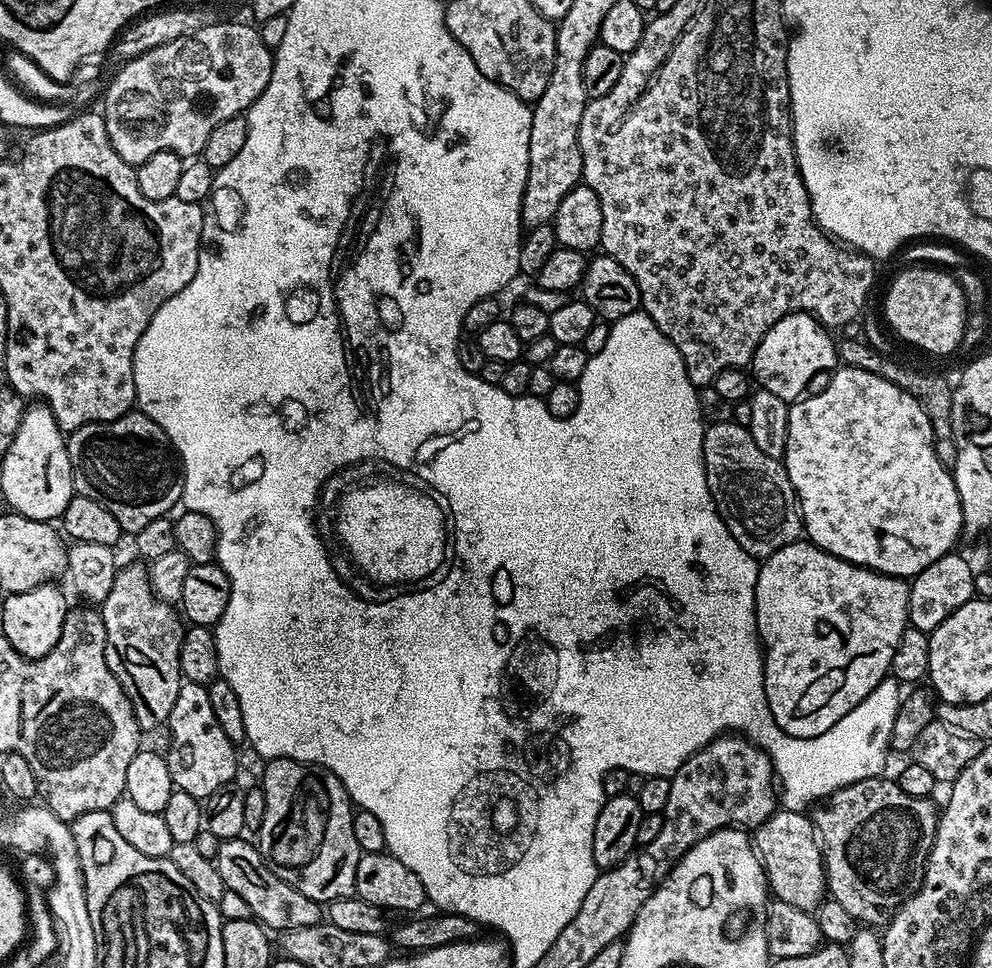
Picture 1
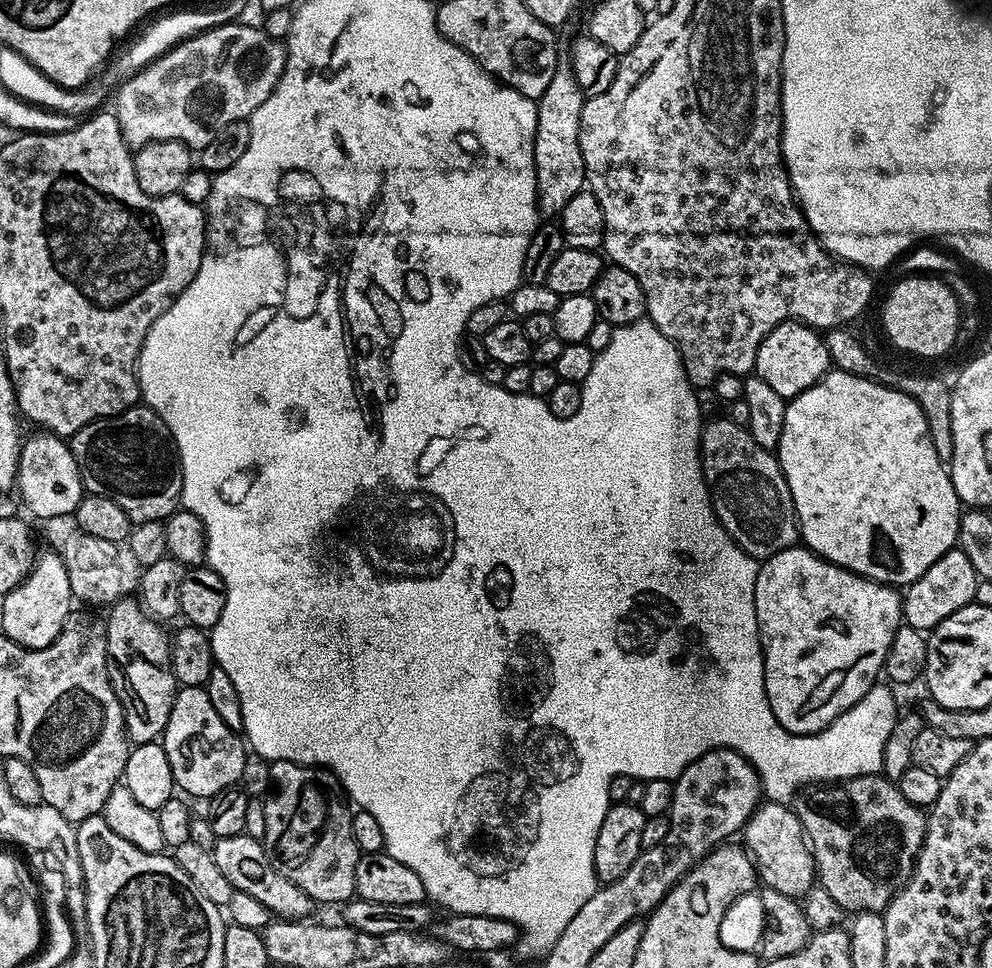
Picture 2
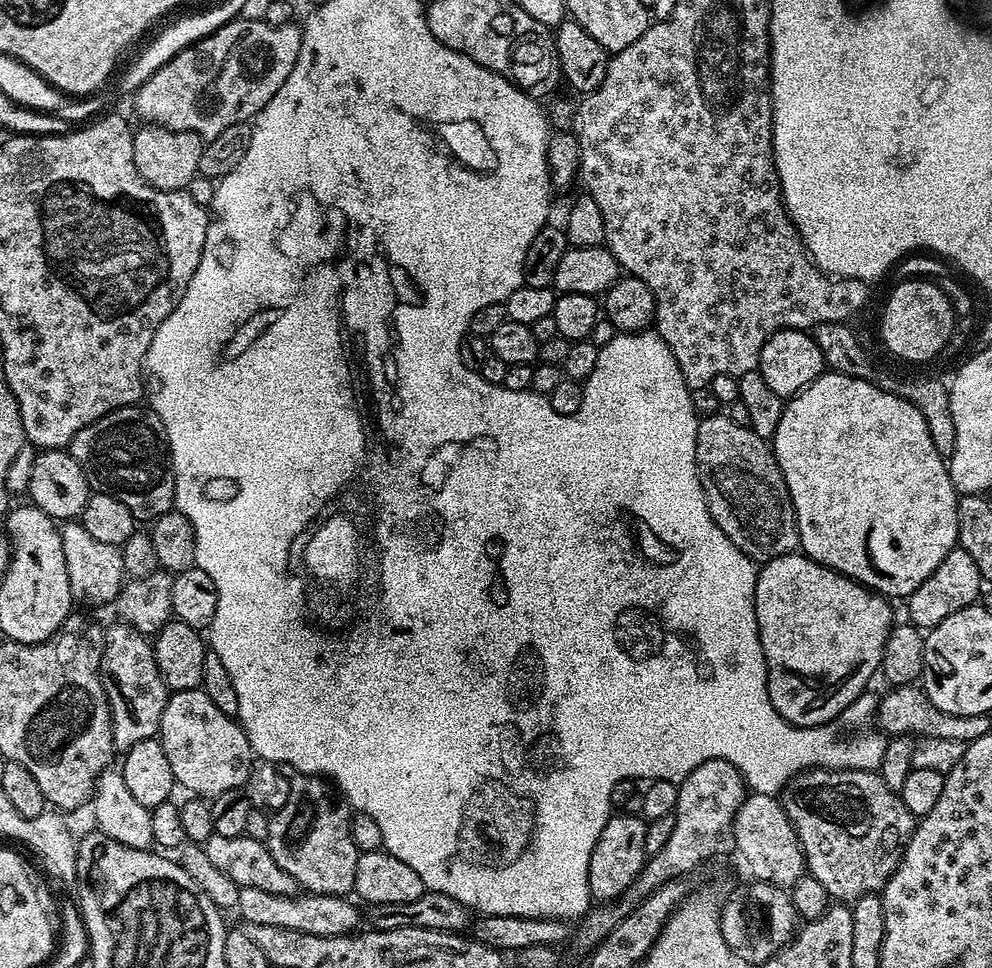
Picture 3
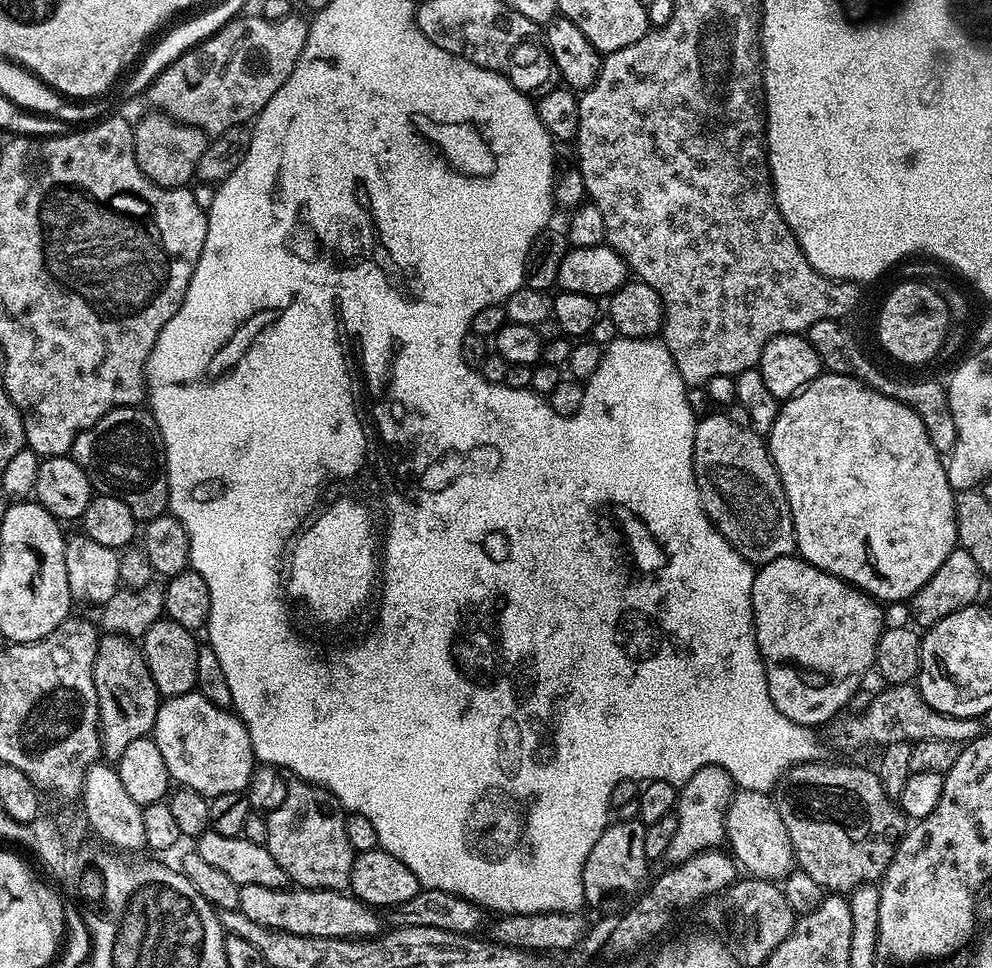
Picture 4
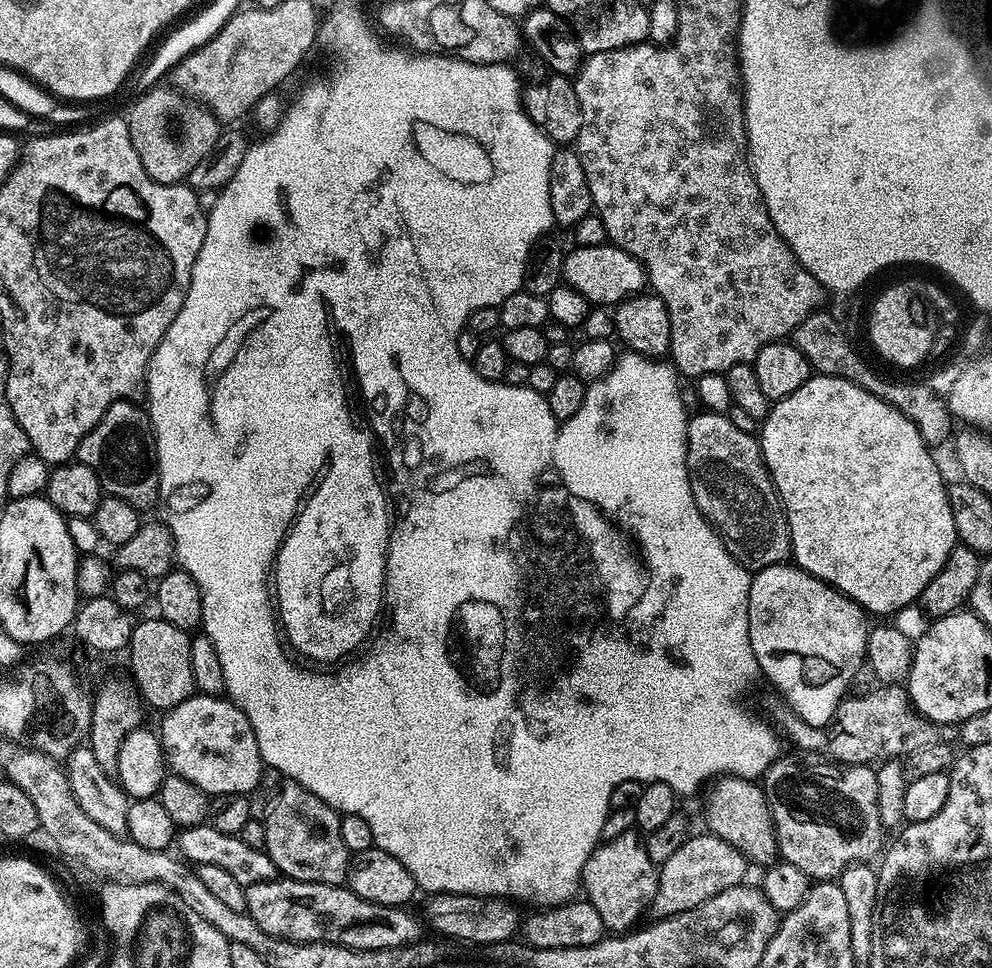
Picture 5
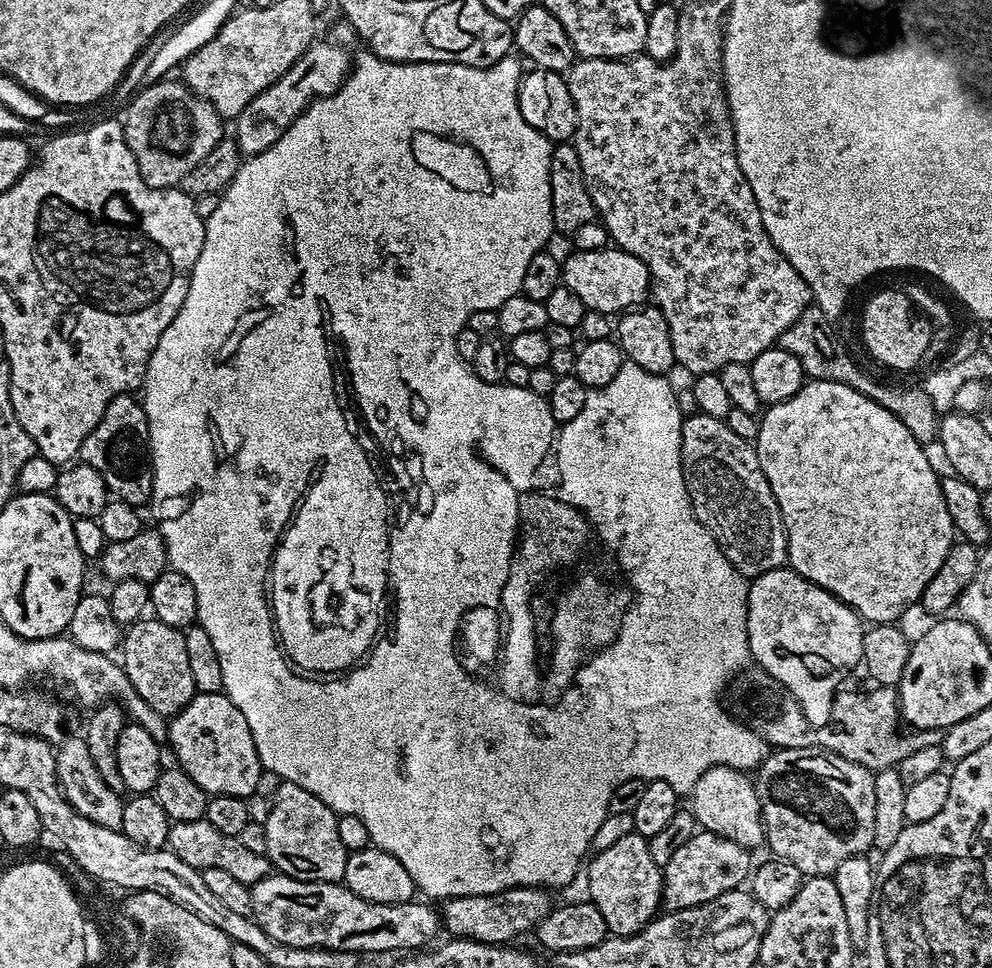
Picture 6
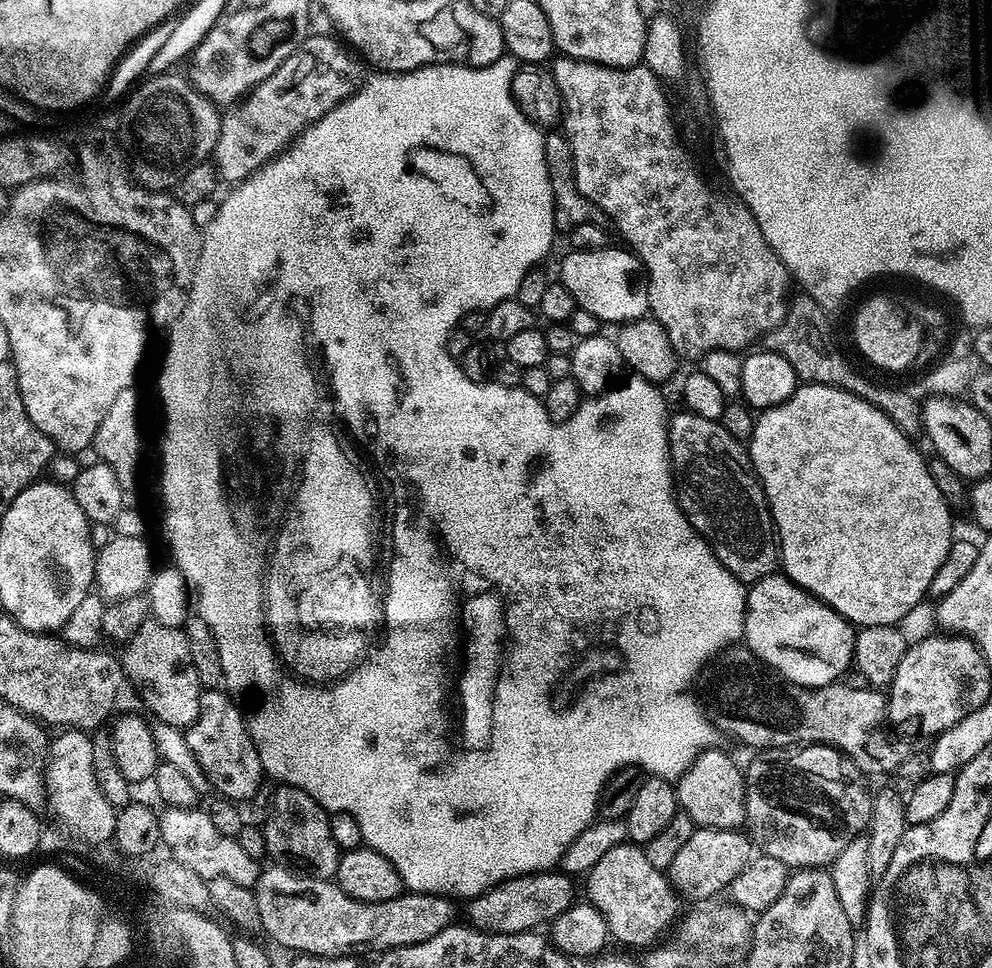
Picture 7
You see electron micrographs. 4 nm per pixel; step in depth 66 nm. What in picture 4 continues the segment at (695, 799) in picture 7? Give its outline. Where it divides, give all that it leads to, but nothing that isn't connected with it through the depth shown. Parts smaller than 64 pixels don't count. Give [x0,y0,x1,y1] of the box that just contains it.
[724,790,794,881]

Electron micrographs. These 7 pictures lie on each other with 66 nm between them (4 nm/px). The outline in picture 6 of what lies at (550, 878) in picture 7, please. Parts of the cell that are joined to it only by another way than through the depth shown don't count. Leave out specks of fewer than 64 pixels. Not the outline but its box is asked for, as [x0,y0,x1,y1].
[439,888,554,946]

